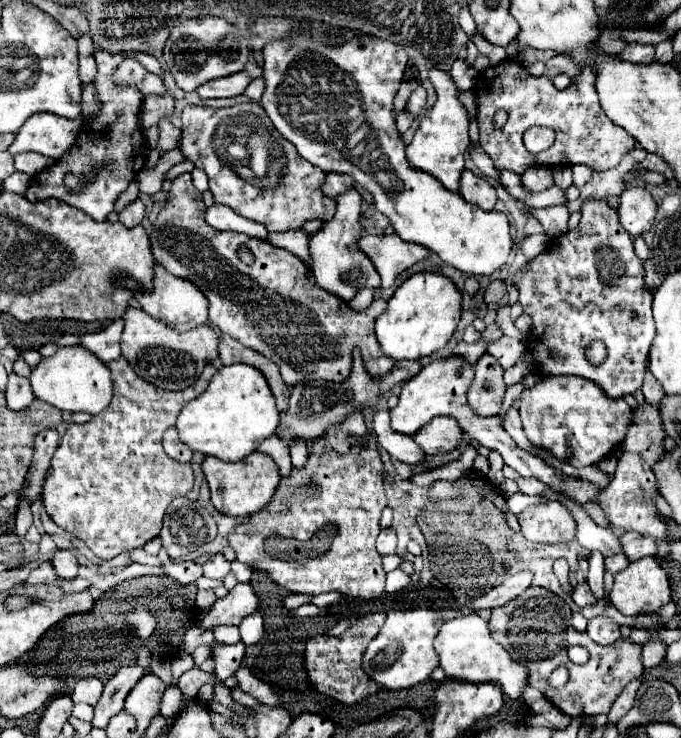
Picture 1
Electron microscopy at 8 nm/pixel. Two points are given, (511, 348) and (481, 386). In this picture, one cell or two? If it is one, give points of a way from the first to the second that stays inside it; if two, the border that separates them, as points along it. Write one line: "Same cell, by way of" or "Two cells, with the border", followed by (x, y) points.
Two cells, with the border (486, 352), (492, 355), (492, 357), (495, 357), (495, 359), (497, 359), (497, 361), (500, 363), (500, 365), (502, 365), (503, 369), (505, 370)

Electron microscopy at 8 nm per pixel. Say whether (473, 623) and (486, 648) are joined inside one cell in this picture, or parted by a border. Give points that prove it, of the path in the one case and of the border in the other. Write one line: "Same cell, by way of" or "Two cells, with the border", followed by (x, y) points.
Same cell, by way of (475, 636)

